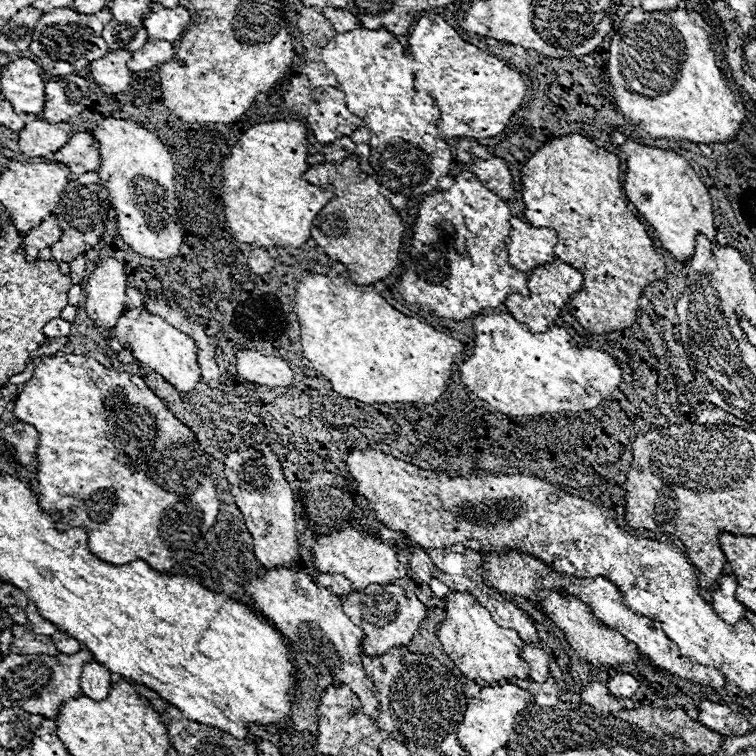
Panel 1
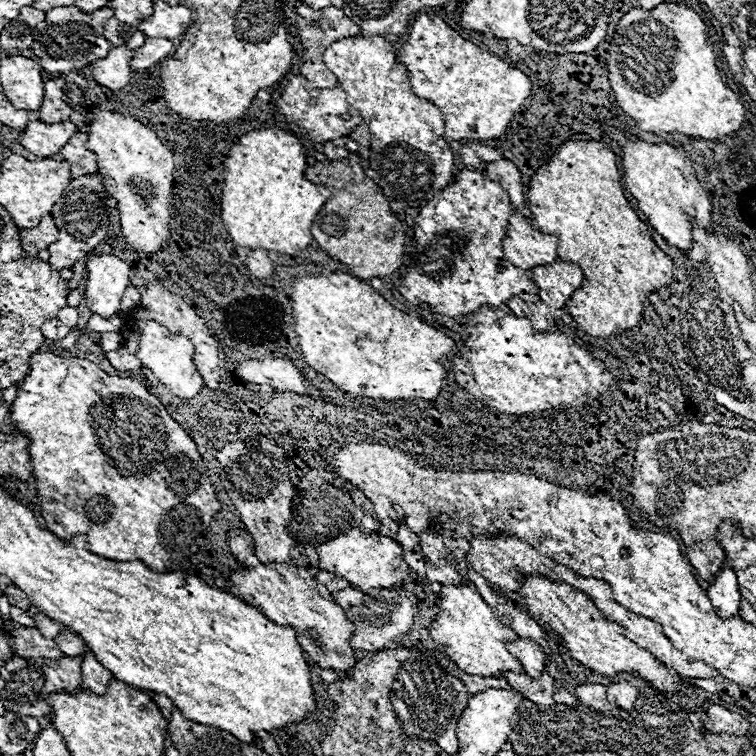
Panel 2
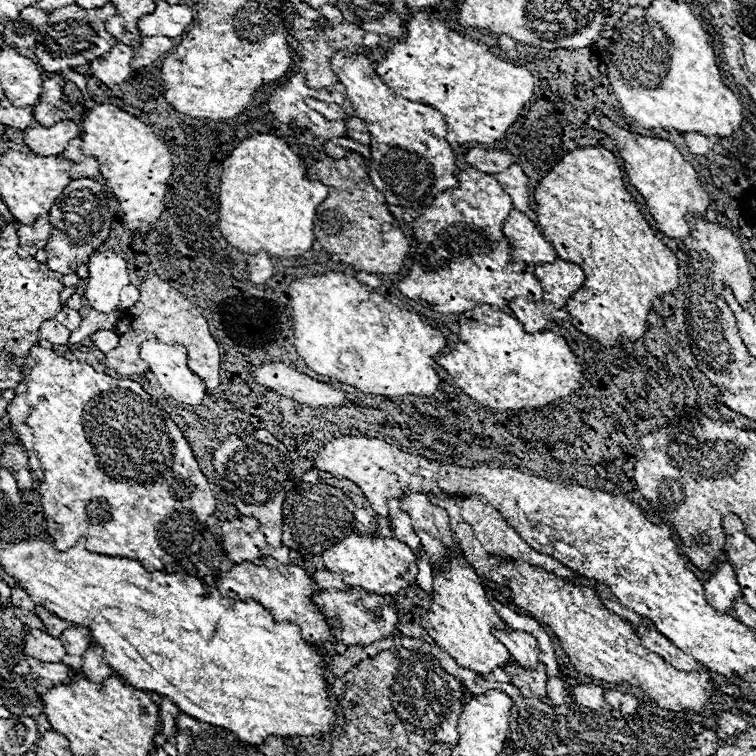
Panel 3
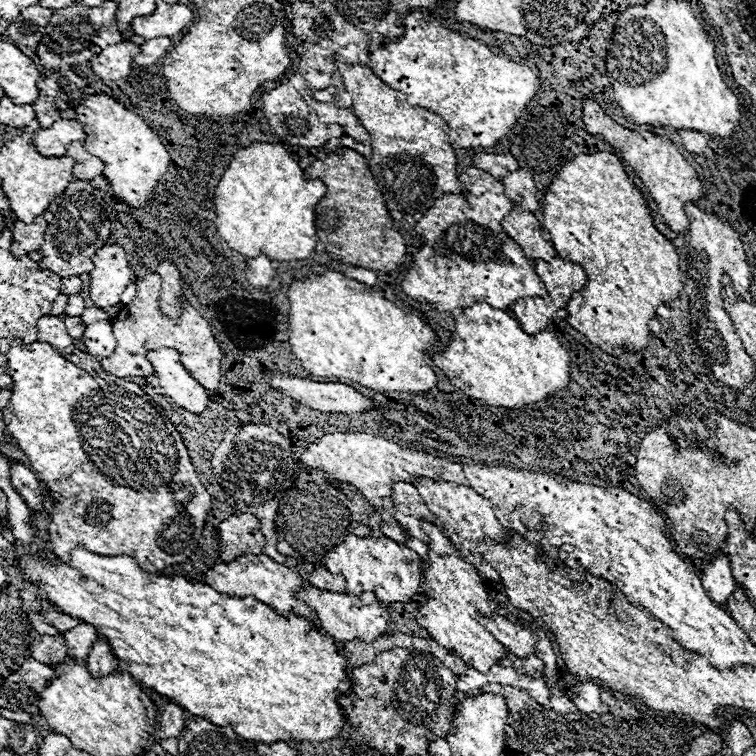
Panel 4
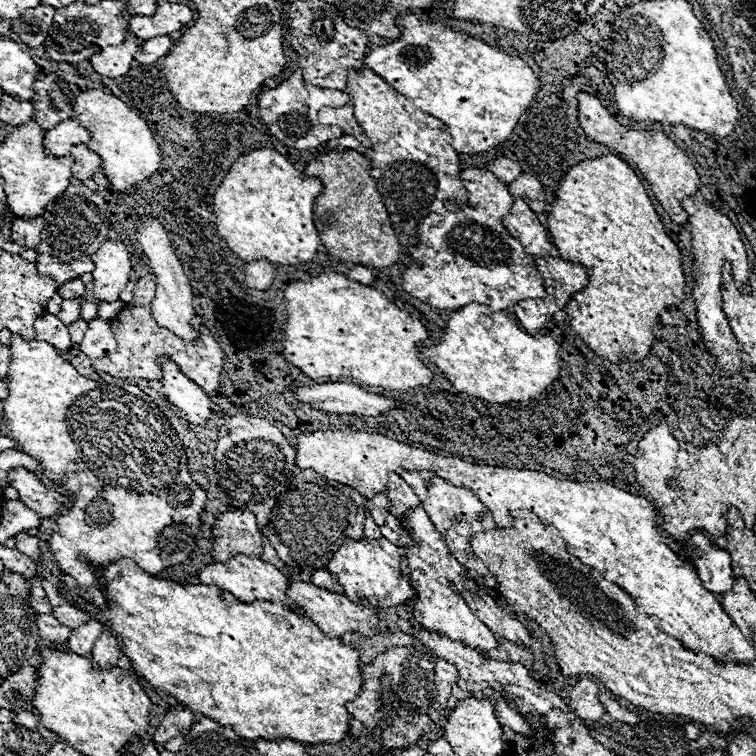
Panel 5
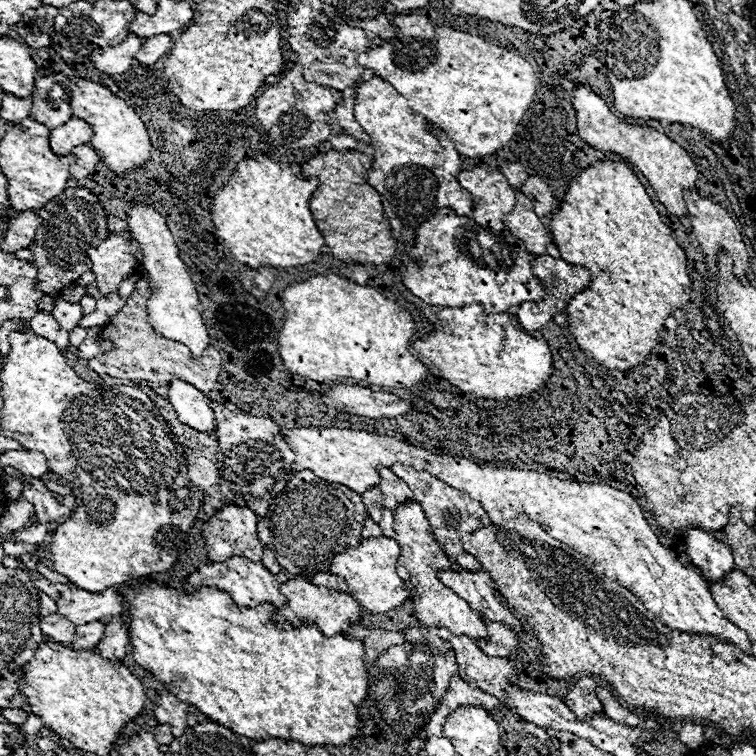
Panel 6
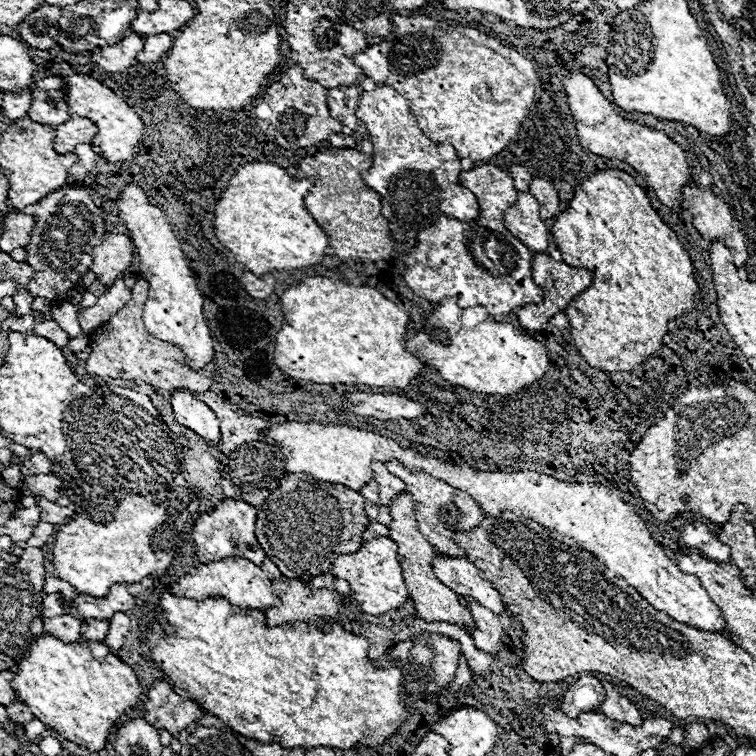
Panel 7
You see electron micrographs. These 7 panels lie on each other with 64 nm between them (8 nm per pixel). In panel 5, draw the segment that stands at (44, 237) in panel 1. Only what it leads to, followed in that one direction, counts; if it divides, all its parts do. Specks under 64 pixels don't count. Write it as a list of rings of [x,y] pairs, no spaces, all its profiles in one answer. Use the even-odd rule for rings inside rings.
[[[36,216],[34,220],[26,222],[22,218],[16,218],[12,222],[12,234],[10,234],[10,240],[4,244],[4,250],[8,250],[10,254],[20,254],[24,250],[30,250],[30,248],[36,248],[42,238],[42,228],[44,228],[44,218],[42,216]]]

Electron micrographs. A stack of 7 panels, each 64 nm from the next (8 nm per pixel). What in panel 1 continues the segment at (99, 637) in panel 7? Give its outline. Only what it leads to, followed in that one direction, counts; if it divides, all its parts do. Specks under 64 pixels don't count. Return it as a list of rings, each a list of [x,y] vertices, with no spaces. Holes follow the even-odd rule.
[[[60,630],[52,636],[52,642],[54,642],[56,648],[58,648],[60,652],[64,652],[64,654],[76,654],[76,652],[80,650],[80,642],[78,642],[76,638],[60,632]]]

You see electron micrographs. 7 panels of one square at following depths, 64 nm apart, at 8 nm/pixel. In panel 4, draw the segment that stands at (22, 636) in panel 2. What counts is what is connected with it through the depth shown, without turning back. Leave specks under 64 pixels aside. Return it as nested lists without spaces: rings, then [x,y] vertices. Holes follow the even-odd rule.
[[[34,634],[30,644],[30,654],[38,662],[44,664],[58,664],[62,658],[68,656],[66,644],[62,636],[46,636],[46,634]]]

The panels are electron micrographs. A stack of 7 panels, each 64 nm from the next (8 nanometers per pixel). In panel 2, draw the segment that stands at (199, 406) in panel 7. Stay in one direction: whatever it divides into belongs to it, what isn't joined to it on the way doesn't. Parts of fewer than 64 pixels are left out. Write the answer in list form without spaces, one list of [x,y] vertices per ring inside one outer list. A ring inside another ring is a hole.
[[[140,320],[136,322],[136,326],[140,328],[140,342],[136,356],[140,358],[142,366],[150,368],[156,374],[156,378],[178,398],[194,398],[198,390],[204,386],[204,380],[196,370],[196,364],[192,362],[194,354],[192,342],[180,334],[170,334],[164,326],[152,320]]]

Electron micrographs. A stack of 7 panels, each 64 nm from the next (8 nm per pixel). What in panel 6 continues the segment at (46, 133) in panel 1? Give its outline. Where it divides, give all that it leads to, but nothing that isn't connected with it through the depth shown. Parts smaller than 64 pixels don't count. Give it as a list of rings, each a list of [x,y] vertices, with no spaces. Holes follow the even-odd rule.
[[[70,118],[66,124],[50,130],[50,150],[54,154],[70,154],[74,146],[88,144],[92,138],[92,128],[80,118]]]

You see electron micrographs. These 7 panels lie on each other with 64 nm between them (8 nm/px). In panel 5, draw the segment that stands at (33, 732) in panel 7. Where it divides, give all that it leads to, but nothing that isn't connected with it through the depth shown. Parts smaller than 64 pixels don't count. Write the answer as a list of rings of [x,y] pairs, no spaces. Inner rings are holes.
[[[20,712],[20,714],[14,714],[12,716],[14,722],[20,722],[22,726],[28,726],[28,730],[36,730],[38,728],[38,718],[32,714],[32,712]]]

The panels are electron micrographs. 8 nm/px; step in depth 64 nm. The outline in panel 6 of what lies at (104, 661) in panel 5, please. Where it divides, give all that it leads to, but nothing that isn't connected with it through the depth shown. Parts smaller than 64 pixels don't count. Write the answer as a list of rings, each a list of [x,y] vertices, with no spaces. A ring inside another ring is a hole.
[[[114,616],[112,622],[104,630],[104,638],[96,646],[98,654],[102,654],[110,662],[120,662],[126,656],[126,646],[128,646],[128,632],[126,626],[122,624],[120,616]]]

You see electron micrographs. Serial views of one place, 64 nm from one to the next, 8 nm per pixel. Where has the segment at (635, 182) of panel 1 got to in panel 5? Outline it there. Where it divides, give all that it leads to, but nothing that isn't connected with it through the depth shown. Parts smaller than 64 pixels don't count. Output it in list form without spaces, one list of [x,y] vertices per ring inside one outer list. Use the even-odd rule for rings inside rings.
[[[580,92],[578,94],[578,122],[580,128],[586,132],[586,136],[592,142],[600,142],[612,150],[618,150],[620,156],[624,156],[624,160],[628,160],[628,164],[642,174],[642,178],[650,184],[650,190],[654,192],[656,200],[660,202],[660,206],[666,210],[666,214],[670,216],[670,220],[678,226],[688,222],[688,214],[682,208],[682,198],[684,196],[694,196],[700,188],[700,178],[690,162],[690,158],[684,154],[684,150],[680,150],[666,134],[662,132],[646,132],[646,130],[630,130],[626,126],[622,126],[620,122],[616,122],[614,116],[608,114],[608,110],[600,104],[598,98]]]

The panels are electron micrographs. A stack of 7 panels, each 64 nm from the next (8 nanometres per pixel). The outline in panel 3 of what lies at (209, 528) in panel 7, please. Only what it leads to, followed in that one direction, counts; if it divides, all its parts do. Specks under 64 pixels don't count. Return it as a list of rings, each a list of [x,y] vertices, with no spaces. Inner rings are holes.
[[[248,516],[224,522],[222,538],[228,558],[236,564],[256,560],[260,556],[260,550],[266,546],[266,538],[260,530],[260,524],[256,522],[256,518]]]

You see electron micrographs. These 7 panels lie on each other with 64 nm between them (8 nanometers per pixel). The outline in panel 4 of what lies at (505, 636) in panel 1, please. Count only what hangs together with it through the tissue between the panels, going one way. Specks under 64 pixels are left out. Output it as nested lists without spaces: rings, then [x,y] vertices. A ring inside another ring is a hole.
[[[424,522],[422,530],[432,538],[432,542],[428,546],[428,570],[424,574],[428,602],[416,612],[416,622],[424,630],[428,630],[428,634],[440,646],[444,646],[446,650],[454,650],[464,664],[484,674],[506,654],[506,648],[496,642],[492,634],[478,622],[480,614],[486,618],[488,614],[492,614],[484,582],[480,580],[476,568],[460,558],[458,550],[448,542],[448,538],[442,536],[436,526]]]

